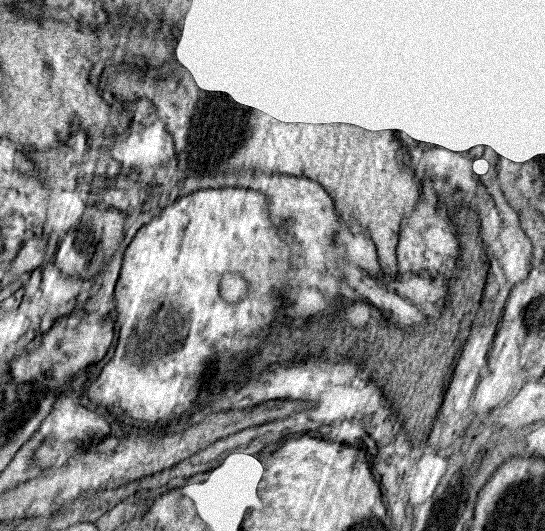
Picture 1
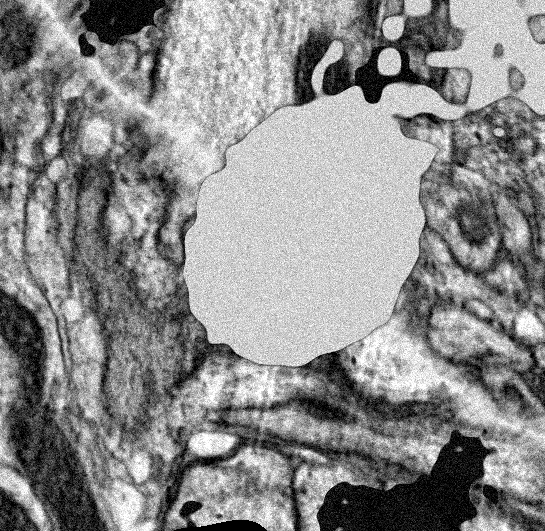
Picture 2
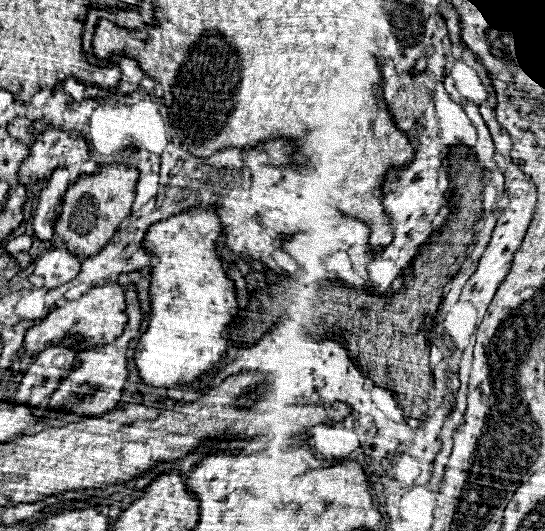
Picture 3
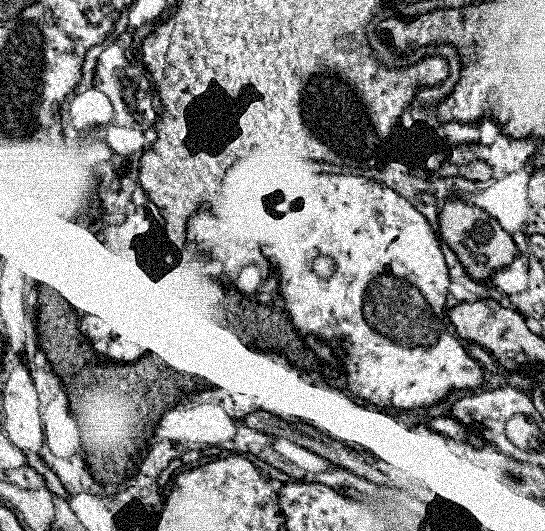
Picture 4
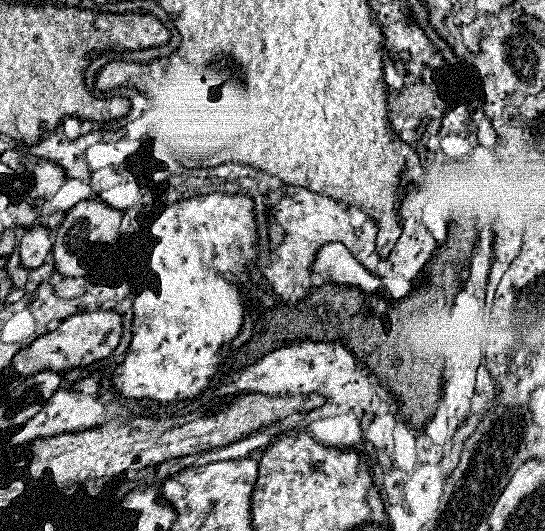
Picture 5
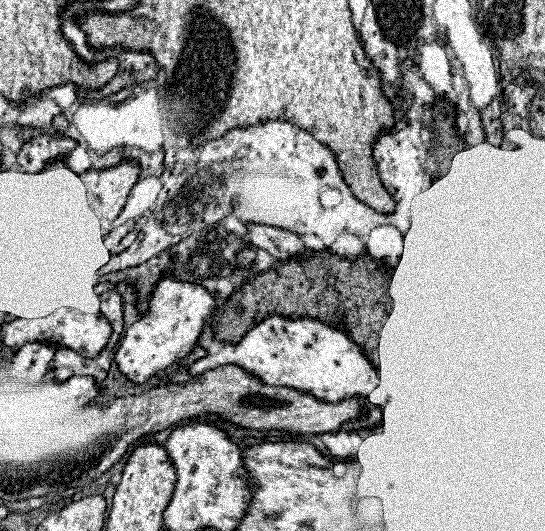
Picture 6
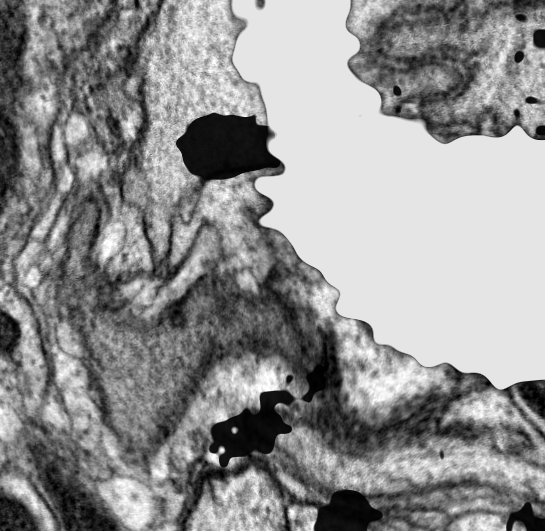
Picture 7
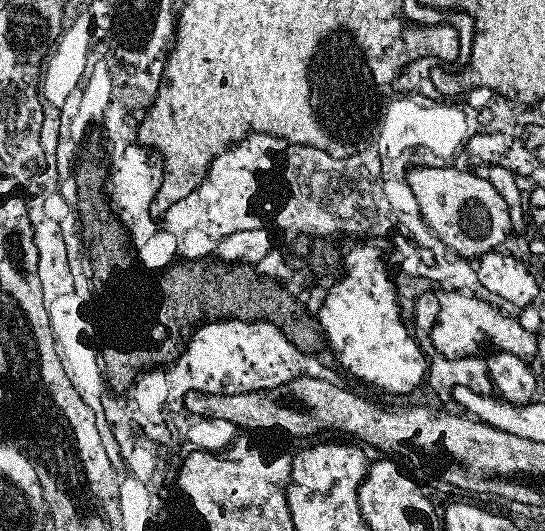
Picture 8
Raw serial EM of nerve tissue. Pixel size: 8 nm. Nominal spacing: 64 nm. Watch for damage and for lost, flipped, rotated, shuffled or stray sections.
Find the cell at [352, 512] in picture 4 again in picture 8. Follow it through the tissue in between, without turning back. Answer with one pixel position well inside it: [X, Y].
[323, 497]

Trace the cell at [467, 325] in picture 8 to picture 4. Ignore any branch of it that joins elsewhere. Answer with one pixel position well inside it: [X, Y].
[501, 330]

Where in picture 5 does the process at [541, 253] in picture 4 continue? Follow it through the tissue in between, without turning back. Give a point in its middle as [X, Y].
[37, 243]

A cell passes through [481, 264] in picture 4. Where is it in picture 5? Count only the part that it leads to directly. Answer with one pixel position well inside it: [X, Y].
[86, 229]

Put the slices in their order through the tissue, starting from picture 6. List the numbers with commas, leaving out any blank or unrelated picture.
6, 8, 3, 2, 5, 7, 1, 4

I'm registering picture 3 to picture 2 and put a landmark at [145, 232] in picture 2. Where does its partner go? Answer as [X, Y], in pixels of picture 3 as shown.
[407, 233]

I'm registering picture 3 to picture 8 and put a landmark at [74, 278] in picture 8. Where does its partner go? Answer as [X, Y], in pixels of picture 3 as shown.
[460, 285]

